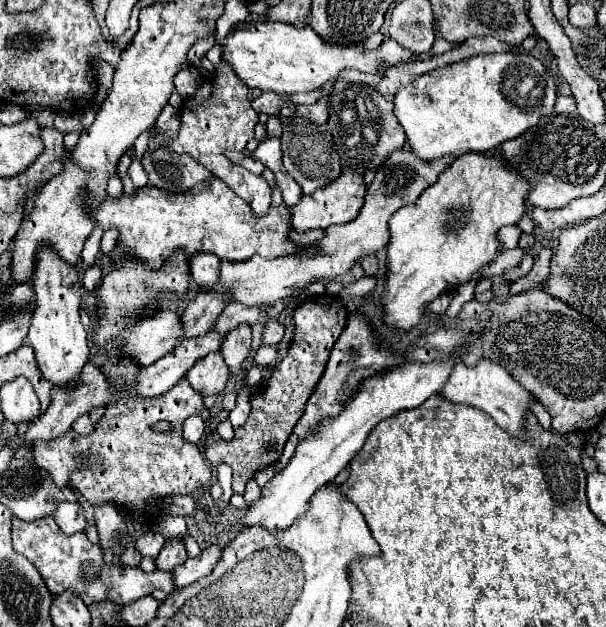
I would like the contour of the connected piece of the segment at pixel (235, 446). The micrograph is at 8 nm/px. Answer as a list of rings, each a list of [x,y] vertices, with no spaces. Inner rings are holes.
[[[331,294],[315,296],[307,300],[303,306],[299,306],[293,312],[295,322],[295,336],[289,346],[287,356],[273,368],[271,378],[263,386],[263,390],[251,398],[251,416],[243,424],[243,428],[235,430],[235,438],[229,442],[223,442],[223,438],[217,432],[207,434],[205,440],[205,458],[215,468],[217,464],[229,464],[233,468],[233,492],[243,494],[247,480],[253,478],[253,472],[263,466],[271,466],[279,460],[283,454],[283,446],[297,424],[297,420],[305,412],[305,402],[313,394],[317,382],[321,380],[329,352],[337,338],[341,336],[345,324],[347,324],[347,308],[345,304]]]

